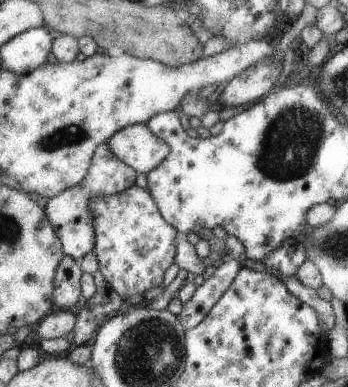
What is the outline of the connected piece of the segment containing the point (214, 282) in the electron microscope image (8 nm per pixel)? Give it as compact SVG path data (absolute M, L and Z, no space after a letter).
M241 254L237 258L224 261L202 286L196 288L190 301L183 304L182 311L177 315L185 330L195 328L206 318L212 306L232 285L234 278L242 270L242 262L246 259L245 254Z

